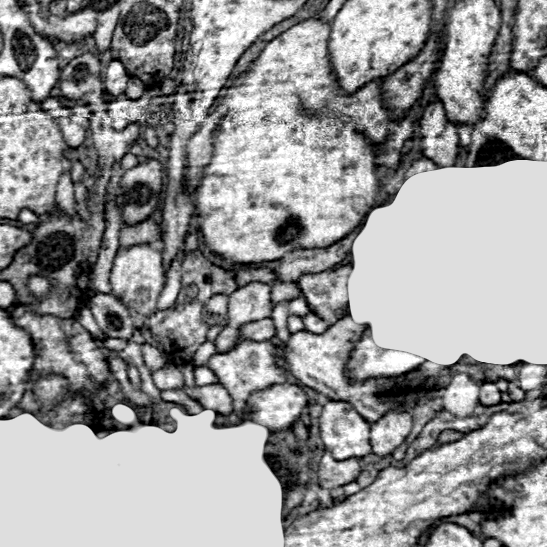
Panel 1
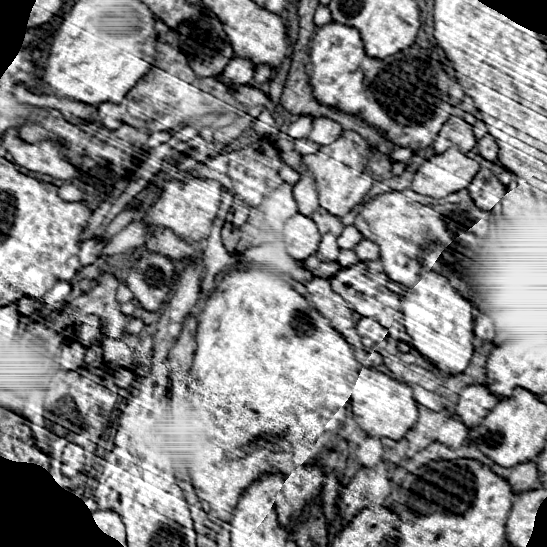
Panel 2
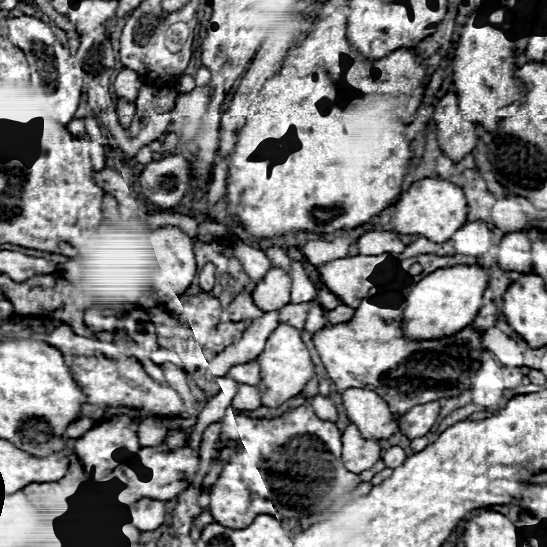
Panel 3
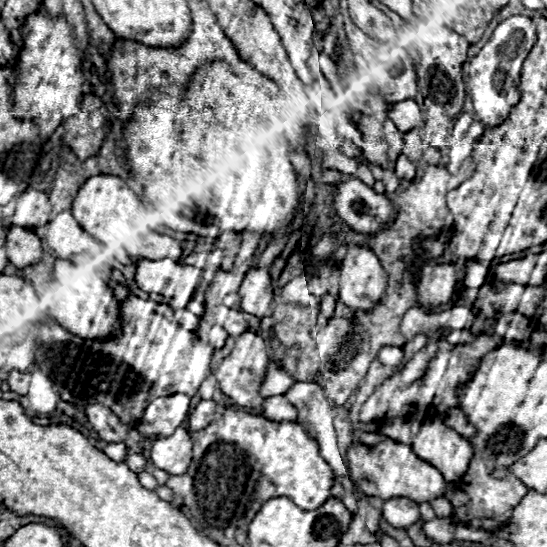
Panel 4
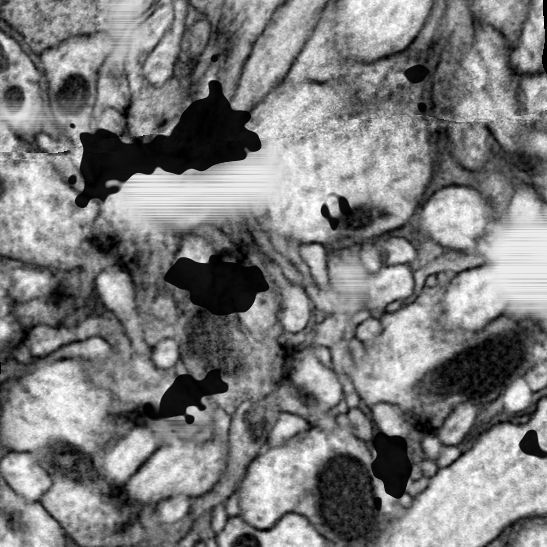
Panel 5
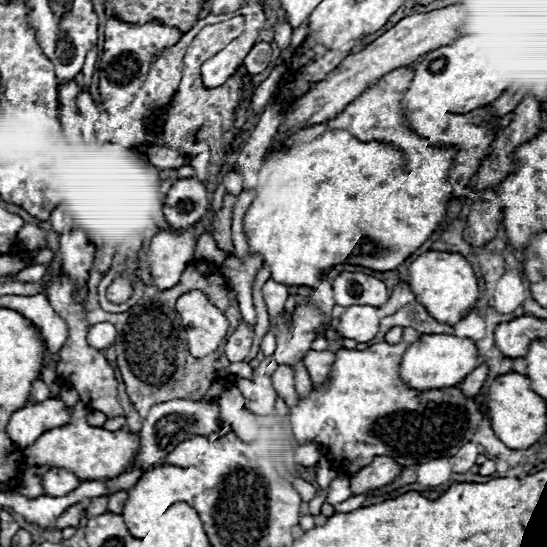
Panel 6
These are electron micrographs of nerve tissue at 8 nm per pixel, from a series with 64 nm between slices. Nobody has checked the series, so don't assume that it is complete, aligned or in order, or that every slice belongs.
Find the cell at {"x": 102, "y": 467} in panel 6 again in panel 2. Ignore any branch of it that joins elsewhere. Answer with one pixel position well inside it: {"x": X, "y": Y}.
{"x": 257, "y": 34}

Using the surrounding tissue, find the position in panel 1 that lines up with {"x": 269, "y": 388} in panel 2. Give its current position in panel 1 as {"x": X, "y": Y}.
{"x": 302, "y": 154}

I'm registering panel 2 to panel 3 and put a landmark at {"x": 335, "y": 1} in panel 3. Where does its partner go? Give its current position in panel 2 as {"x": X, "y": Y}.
{"x": 219, "y": 523}

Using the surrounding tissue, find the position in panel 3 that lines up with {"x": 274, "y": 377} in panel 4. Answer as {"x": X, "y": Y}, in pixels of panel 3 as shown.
{"x": 256, "y": 370}

